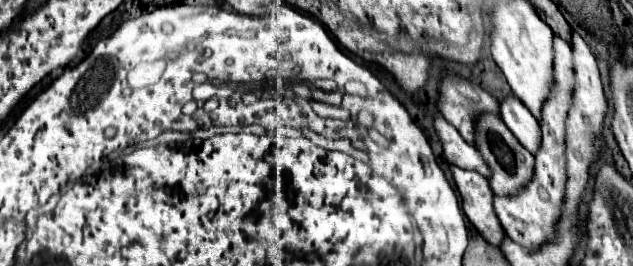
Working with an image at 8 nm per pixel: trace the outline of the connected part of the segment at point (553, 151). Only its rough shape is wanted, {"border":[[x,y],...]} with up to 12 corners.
{"border":[[554,34],[532,178],[494,194],[502,228],[522,246],[552,238],[564,198],[570,44]]}

